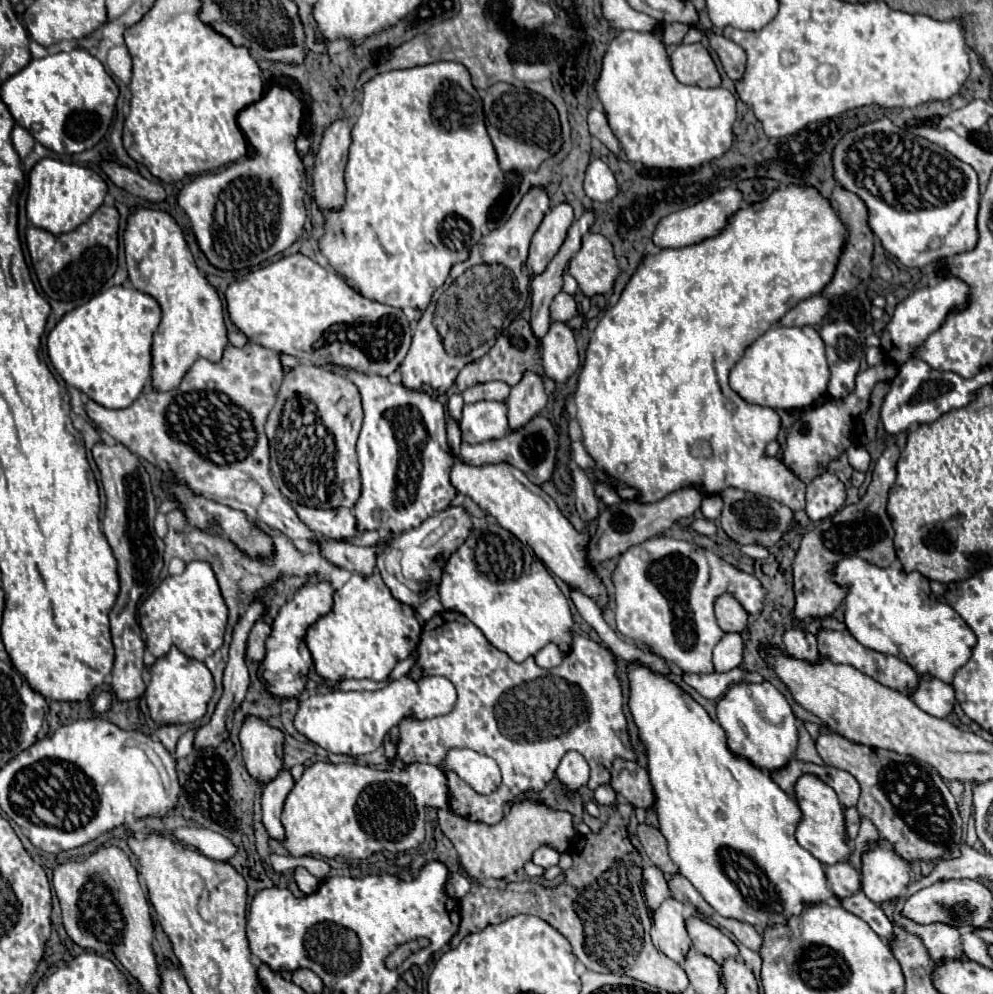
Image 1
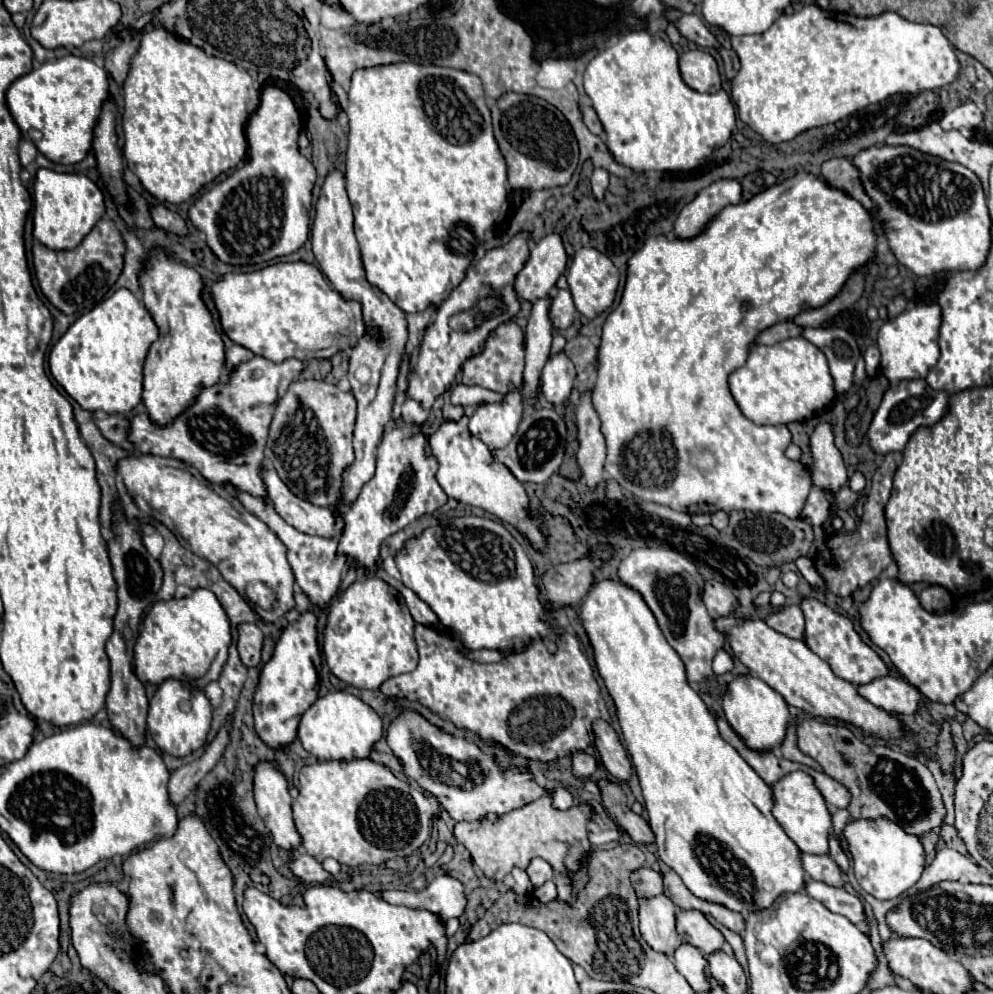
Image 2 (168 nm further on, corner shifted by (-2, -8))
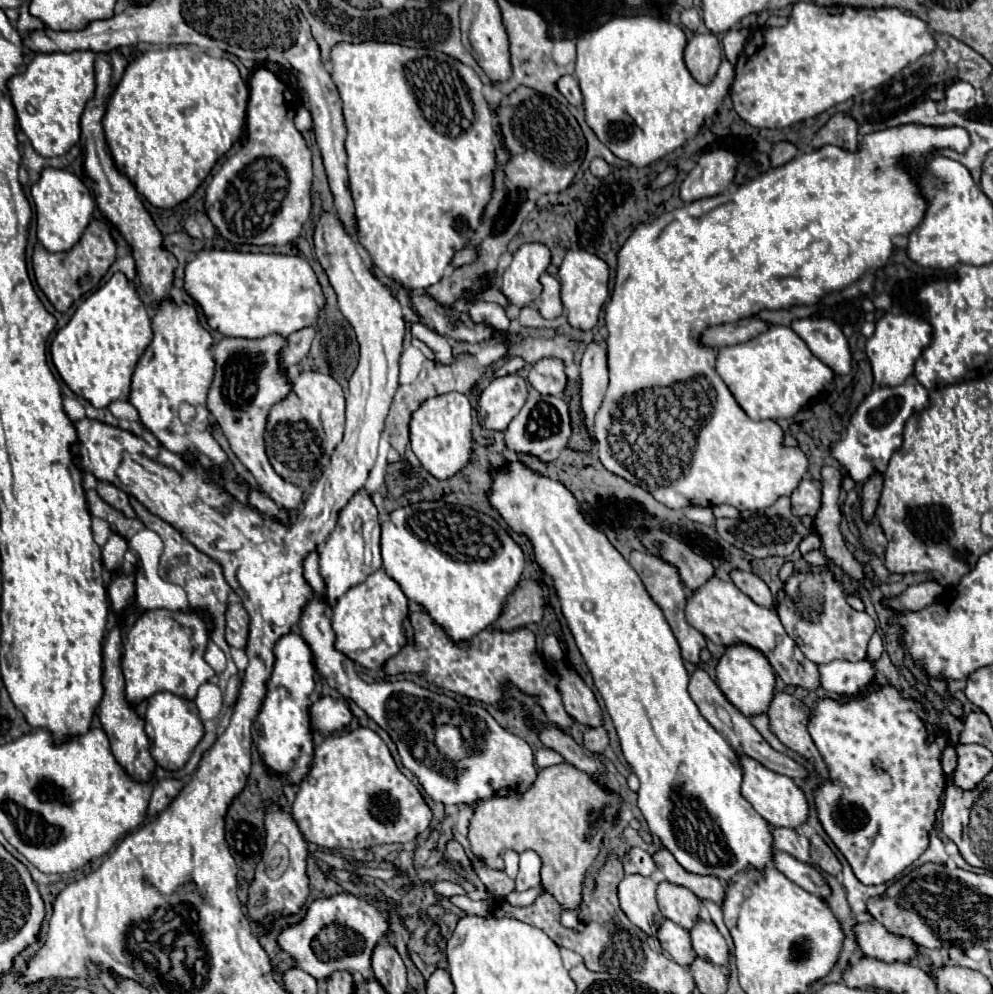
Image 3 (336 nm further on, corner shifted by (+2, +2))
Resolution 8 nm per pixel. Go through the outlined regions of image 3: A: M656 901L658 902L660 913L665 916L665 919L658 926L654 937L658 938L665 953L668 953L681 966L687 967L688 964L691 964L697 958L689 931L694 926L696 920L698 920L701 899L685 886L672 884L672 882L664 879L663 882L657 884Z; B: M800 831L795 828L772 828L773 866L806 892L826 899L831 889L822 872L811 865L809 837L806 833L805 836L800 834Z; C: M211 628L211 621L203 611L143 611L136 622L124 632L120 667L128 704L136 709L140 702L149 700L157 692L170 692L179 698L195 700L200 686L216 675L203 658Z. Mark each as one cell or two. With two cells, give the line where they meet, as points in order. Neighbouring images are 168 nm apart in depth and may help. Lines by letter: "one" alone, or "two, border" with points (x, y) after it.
A: two, border (665, 919), (671, 919), (688, 931)
B: two, border (773, 849), (781, 849), (797, 859), (810, 863)
C: one

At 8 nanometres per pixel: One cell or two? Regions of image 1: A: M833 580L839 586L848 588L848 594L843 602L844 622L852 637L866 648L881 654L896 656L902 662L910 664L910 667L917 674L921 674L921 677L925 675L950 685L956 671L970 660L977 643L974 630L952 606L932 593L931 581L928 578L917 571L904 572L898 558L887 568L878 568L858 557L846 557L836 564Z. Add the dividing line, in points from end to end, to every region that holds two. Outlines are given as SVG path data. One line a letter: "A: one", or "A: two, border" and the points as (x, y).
A: one

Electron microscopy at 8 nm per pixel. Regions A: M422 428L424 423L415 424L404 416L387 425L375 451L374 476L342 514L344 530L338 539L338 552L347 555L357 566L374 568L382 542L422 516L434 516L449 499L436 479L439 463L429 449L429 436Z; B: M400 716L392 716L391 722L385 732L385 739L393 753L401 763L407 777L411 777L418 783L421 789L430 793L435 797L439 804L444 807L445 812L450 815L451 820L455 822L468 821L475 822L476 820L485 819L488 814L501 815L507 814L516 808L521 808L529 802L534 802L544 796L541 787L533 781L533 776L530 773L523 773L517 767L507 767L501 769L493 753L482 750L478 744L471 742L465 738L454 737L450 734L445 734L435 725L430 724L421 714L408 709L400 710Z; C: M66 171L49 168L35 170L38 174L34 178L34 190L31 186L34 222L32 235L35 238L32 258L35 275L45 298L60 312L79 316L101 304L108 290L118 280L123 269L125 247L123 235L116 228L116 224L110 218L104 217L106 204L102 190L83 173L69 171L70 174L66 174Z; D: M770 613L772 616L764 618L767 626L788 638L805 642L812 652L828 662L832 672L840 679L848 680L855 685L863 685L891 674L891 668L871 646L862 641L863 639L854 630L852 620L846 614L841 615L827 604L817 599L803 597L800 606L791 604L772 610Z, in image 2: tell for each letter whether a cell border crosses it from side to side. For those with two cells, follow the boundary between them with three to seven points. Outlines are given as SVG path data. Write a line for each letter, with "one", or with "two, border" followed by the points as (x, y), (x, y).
A: one
B: one
C: two, border (103, 217), (72, 248), (56, 250), (38, 240), (35, 241)
D: two, border (800, 606), (804, 618), (805, 641)

